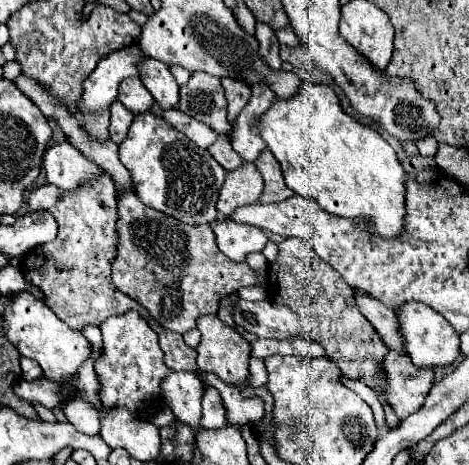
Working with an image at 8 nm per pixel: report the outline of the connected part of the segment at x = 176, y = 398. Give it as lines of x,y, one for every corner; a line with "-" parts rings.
173,372
163,380
163,400
181,422
191,426
195,436
203,430
203,426
199,426
203,392
203,380
191,372

